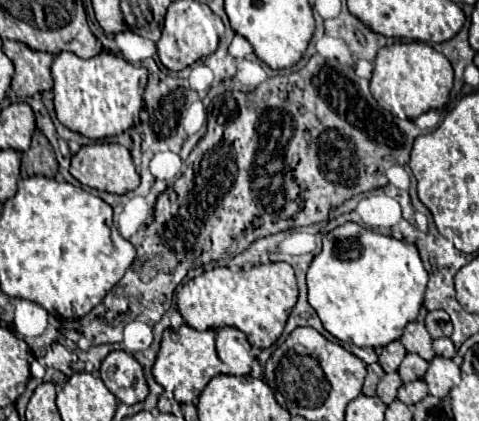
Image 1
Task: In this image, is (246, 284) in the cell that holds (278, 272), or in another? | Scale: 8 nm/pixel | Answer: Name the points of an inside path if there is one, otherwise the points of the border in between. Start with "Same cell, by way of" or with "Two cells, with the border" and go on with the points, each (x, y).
Same cell, by way of (261, 274)

